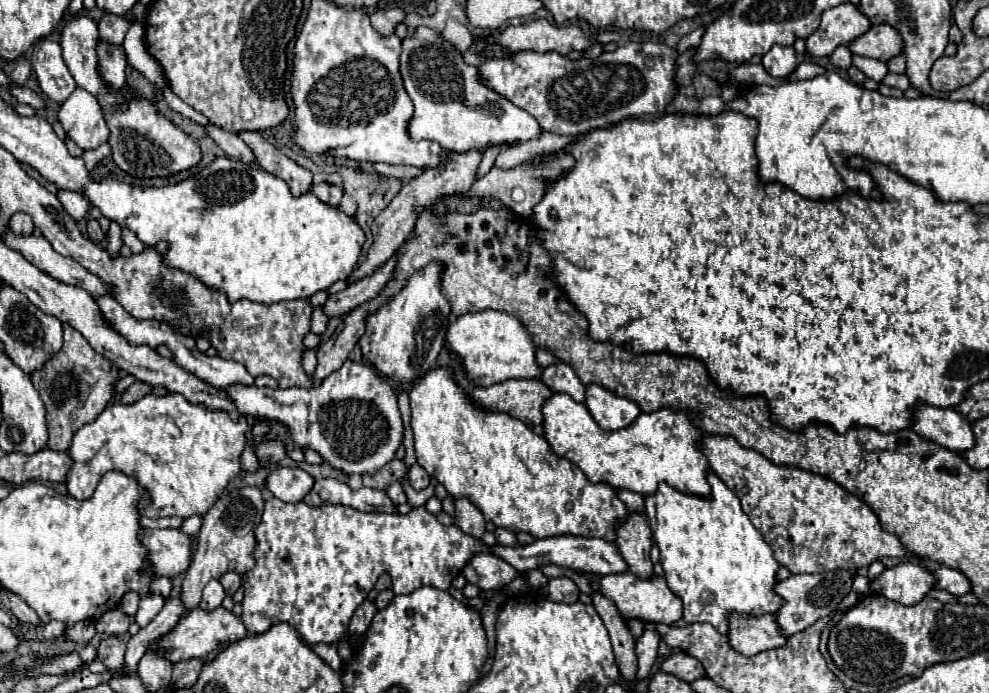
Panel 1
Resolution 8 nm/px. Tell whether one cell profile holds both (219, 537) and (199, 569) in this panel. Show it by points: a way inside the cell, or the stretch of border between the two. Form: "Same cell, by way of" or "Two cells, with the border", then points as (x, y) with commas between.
Same cell, by way of (200, 566)

